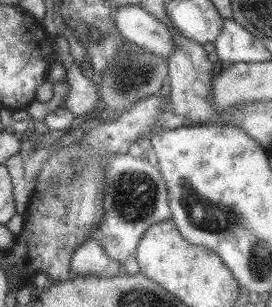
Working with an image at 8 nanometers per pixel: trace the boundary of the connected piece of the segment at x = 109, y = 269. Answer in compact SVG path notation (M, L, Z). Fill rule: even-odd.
M86 240L72 254L69 271L72 277L94 276L108 278L116 276L122 265L110 261L110 257L94 240Z

